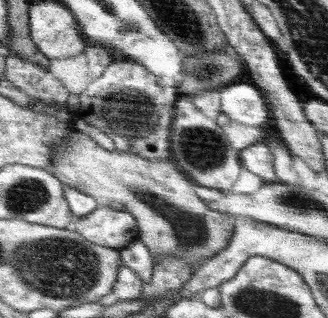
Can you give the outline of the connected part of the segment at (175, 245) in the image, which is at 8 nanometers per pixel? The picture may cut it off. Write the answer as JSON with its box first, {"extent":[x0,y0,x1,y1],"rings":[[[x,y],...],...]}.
{"extent":[45,130,233,298],"rings":[[[76,130],[45,169],[65,185],[100,202],[120,201],[136,218],[139,239],[152,252],[154,261],[151,280],[142,286],[140,298],[178,292],[205,260],[224,250],[232,237],[233,218],[209,208],[195,193],[198,185],[176,167],[171,156],[151,161],[122,150],[107,151]]]}

